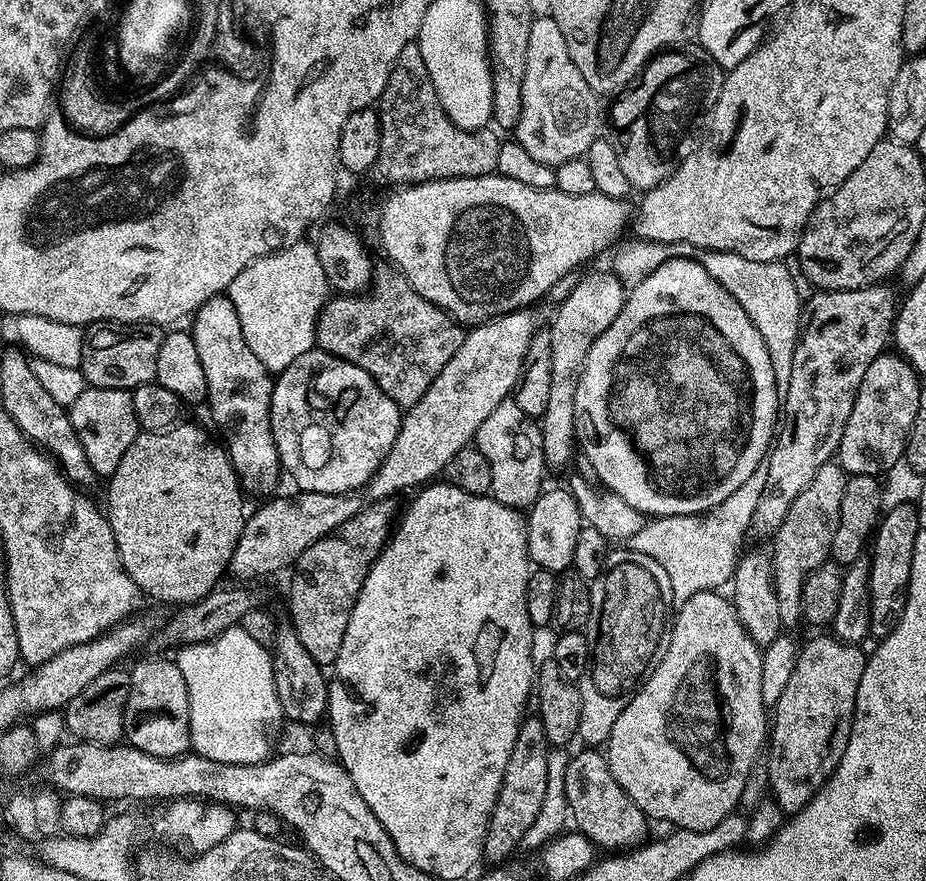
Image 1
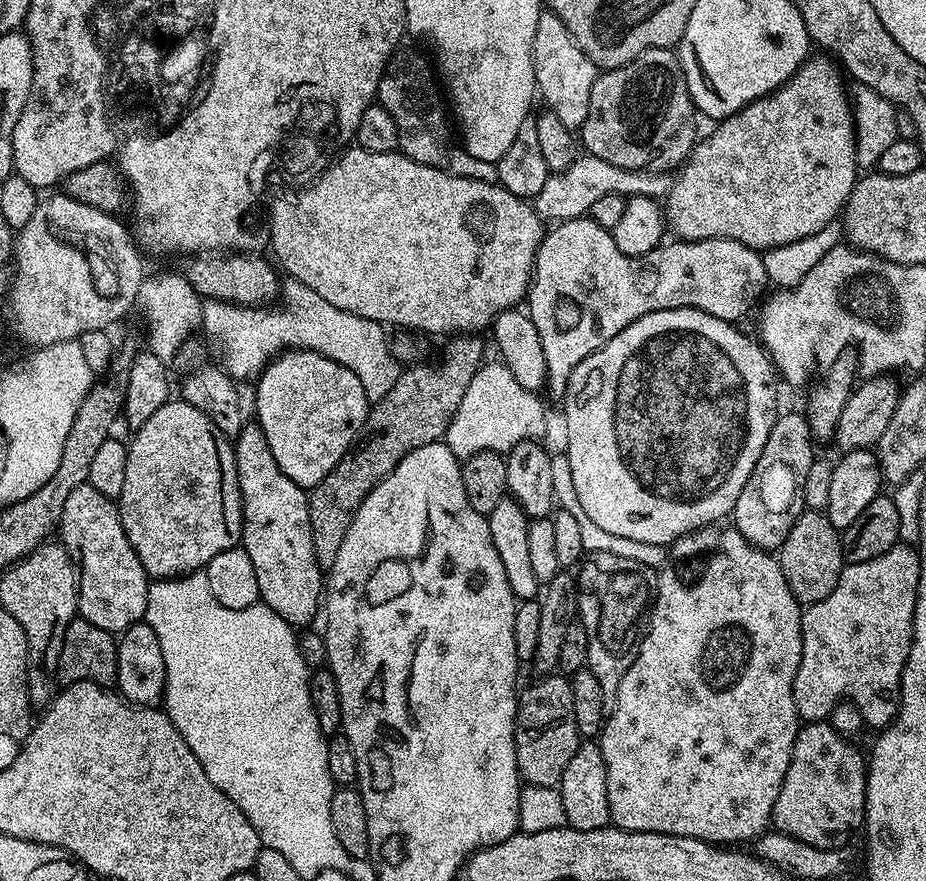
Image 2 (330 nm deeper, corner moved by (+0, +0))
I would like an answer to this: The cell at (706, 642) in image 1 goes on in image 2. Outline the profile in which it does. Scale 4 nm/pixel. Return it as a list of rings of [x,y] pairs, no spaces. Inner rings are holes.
[[[709,526],[700,528],[697,532],[690,532],[687,536],[678,538],[667,549],[667,560],[663,567],[659,569],[656,578],[656,594],[652,602],[650,615],[646,620],[646,631],[643,633],[640,646],[636,650],[634,662],[626,670],[626,674],[622,674],[622,682],[618,682],[618,694],[614,702],[614,710],[607,713],[604,726],[598,733],[598,743],[602,750],[602,758],[606,762],[606,786],[608,787],[608,801],[610,802],[610,814],[612,815],[611,823],[615,827],[630,830],[631,832],[661,832],[662,834],[674,834],[675,836],[689,836],[717,846],[740,846],[743,845],[740,844],[743,840],[755,841],[769,831],[774,802],[778,802],[778,790],[782,790],[782,782],[786,778],[786,770],[790,766],[796,733],[802,727],[800,715],[796,712],[794,706],[794,674],[802,662],[802,606],[794,598],[790,586],[786,586],[786,574],[782,574],[780,561],[771,551],[756,548],[734,526],[720,527],[724,526]]]

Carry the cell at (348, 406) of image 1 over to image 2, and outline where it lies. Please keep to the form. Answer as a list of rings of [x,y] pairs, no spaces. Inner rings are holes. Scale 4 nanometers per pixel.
[[[305,348],[285,350],[275,357],[260,373],[256,384],[256,416],[255,423],[259,424],[266,438],[266,446],[270,446],[270,454],[274,454],[274,462],[300,488],[311,490],[348,452],[356,443],[360,429],[364,427],[370,401],[366,390],[362,390],[362,382],[350,374],[346,366],[334,362],[317,352]]]

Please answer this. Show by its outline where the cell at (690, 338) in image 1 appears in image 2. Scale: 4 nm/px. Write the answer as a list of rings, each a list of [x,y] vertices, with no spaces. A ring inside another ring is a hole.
[[[667,308],[666,310],[658,310],[646,314],[642,318],[638,318],[634,322],[630,322],[630,326],[626,326],[626,330],[622,330],[614,338],[610,338],[610,342],[606,342],[594,354],[590,354],[582,362],[578,362],[578,366],[574,370],[574,374],[570,374],[568,383],[563,385],[564,392],[564,428],[568,431],[568,447],[566,453],[570,460],[570,469],[574,478],[575,493],[578,494],[579,503],[582,510],[586,512],[587,517],[591,519],[606,534],[618,534],[619,537],[632,538],[636,542],[654,543],[665,546],[671,546],[678,538],[687,536],[690,532],[697,532],[700,528],[707,528],[715,525],[723,518],[731,517],[734,506],[738,502],[738,494],[742,494],[742,486],[746,486],[746,482],[750,478],[750,474],[754,470],[754,466],[758,462],[758,458],[762,454],[762,446],[766,446],[766,438],[770,438],[770,430],[774,426],[778,415],[778,407],[776,408],[776,384],[778,385],[778,373],[771,360],[768,359],[768,353],[755,339],[753,341],[744,332],[736,329],[737,325],[730,320],[722,318],[714,318],[710,314],[706,314],[697,308]]]

